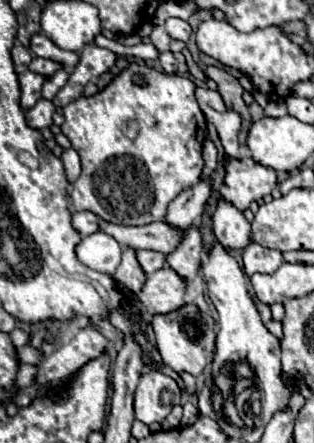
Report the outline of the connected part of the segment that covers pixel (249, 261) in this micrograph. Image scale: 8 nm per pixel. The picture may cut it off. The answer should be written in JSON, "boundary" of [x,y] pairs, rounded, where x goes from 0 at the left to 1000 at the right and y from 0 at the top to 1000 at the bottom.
{"boundary":[[[790,551],[777,564],[777,609],[790,623],[803,623],[809,614],[834,614],[834,619],[866,619],[898,600],[904,582],[898,569],[885,564],[860,564],[860,560],[834,560],[822,551]]]}

